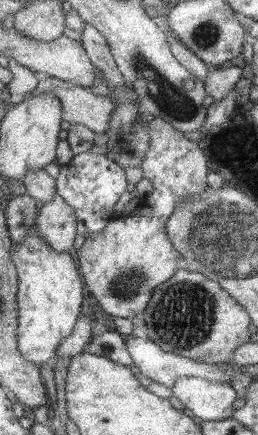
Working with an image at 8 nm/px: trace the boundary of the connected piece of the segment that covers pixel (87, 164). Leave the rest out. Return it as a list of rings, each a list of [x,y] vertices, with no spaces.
[[[92,150],[75,155],[69,164],[60,165],[57,182],[57,193],[77,211],[77,232],[84,238],[105,229],[111,220],[117,218],[113,208],[119,198],[127,192],[127,174],[125,168],[108,155]]]

